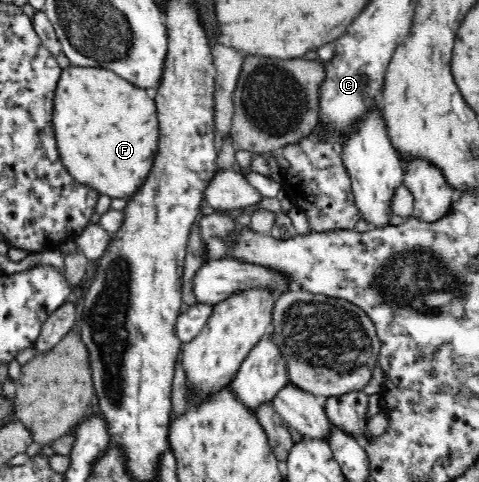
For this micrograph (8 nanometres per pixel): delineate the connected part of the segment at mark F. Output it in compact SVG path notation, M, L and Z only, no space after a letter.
M72 64L63 68L54 95L52 124L60 159L71 177L111 198L133 196L155 161L159 135L155 109L152 94L149 99L145 89L123 81L109 69Z

